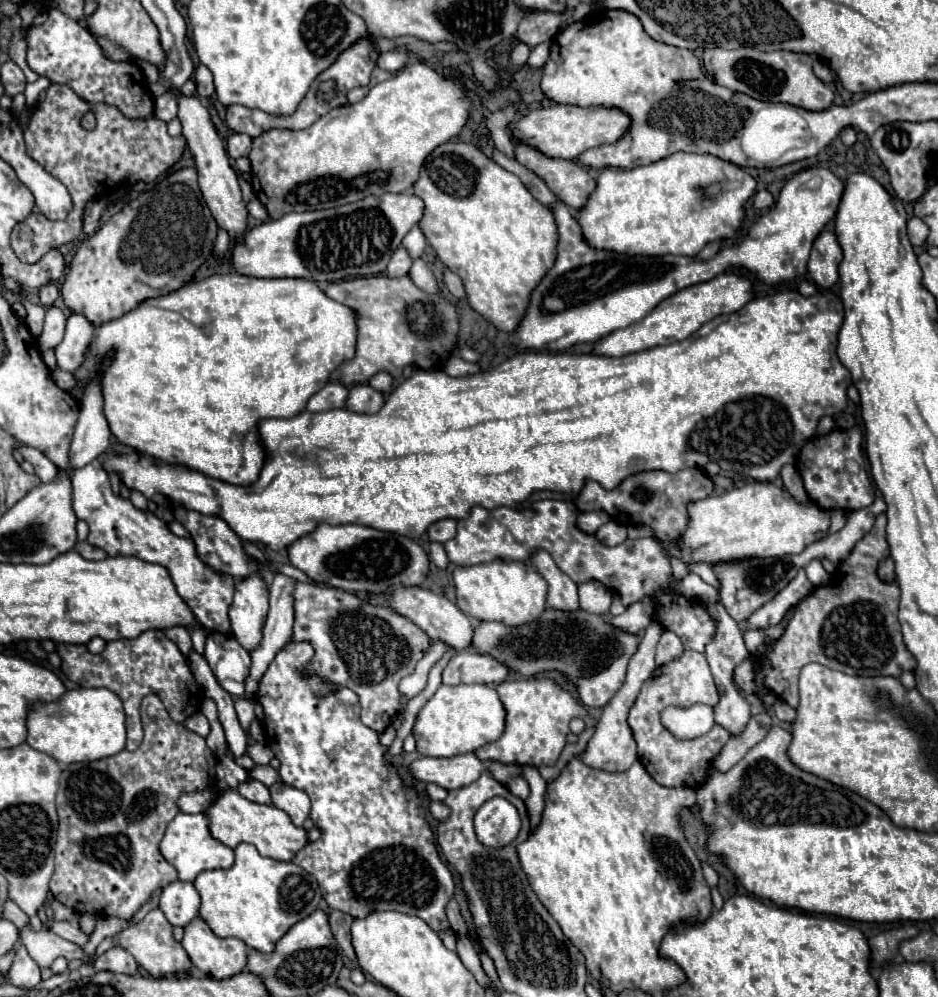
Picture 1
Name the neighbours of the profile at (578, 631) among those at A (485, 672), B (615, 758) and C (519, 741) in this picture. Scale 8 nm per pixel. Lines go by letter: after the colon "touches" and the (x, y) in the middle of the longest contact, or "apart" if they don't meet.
A: touches (495, 658)
B: touches (624, 676)
C: touches (582, 703)

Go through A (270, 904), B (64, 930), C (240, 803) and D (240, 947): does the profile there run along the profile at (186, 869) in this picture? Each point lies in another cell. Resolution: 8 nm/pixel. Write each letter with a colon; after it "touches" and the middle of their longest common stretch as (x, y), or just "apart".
A: touches (218, 868)
B: apart
C: touches (212, 834)
D: apart

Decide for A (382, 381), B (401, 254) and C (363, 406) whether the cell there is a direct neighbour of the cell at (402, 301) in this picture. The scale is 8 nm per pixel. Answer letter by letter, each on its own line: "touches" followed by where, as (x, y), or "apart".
A: touches (386, 373)
B: touches (395, 277)
C: touches (358, 384)

